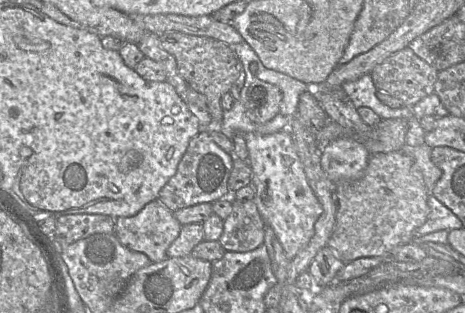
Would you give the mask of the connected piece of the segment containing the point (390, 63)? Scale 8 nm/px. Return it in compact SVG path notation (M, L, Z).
M408 46L387 57L370 73L380 91L414 106L434 93L438 70L420 58Z

